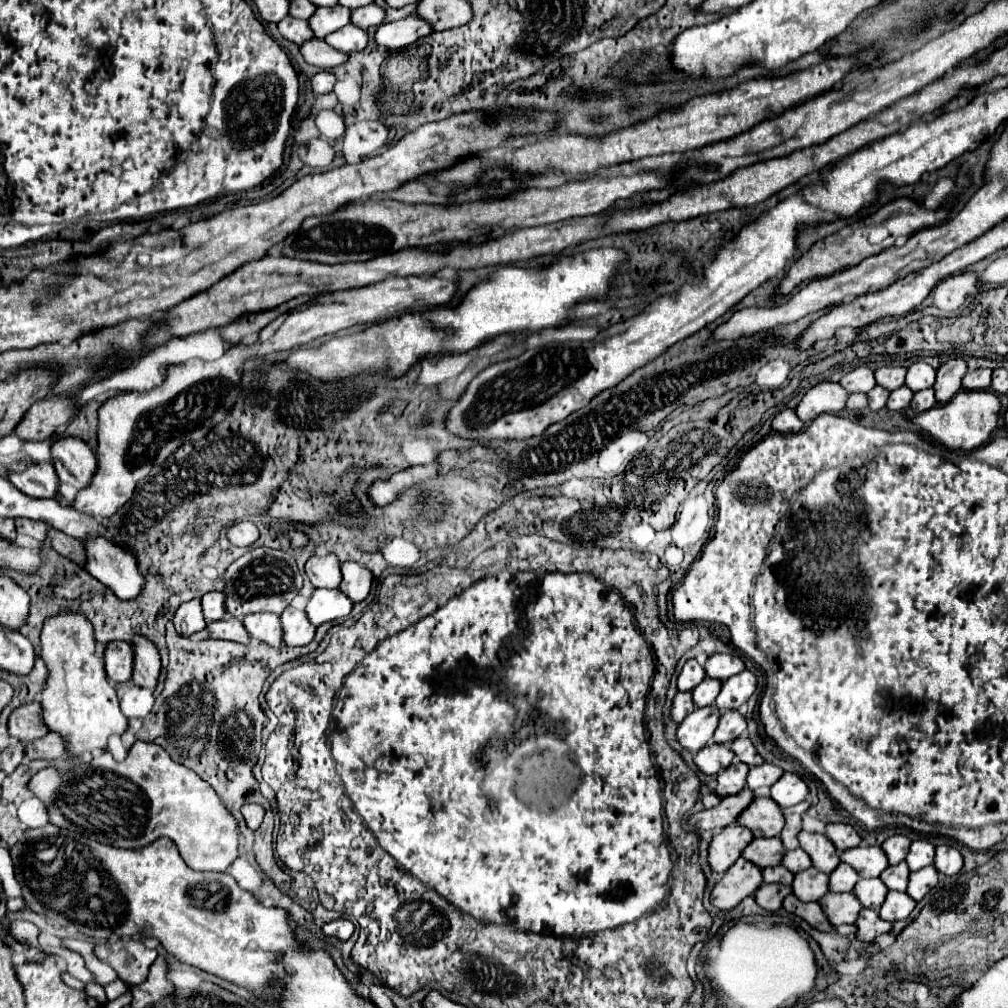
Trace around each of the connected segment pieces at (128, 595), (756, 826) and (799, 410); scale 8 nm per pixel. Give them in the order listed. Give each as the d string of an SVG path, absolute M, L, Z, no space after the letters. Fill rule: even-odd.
M93 542L93 546L85 546L85 550L89 554L85 570L113 590L119 600L131 602L141 594L145 580L131 554L117 550L117 546L109 546L109 542Z
M755 796L737 822L749 828L755 838L773 838L781 834L785 818L781 818L781 808L769 796Z
M821 382L813 386L803 400L797 404L795 414L801 422L811 422L819 414L833 414L841 412L847 402L847 390L835 382Z

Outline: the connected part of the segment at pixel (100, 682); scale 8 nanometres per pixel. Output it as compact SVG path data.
M59 612L43 622L39 640L37 658L41 658L49 668L41 692L45 726L49 732L61 734L69 758L77 758L83 752L105 750L111 734L123 734L127 730L127 718L119 708L115 686L105 678L103 660L95 656L91 622L85 614Z

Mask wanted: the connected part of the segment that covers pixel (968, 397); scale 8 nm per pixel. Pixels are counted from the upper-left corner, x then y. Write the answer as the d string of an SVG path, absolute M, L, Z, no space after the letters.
M963 390L955 394L947 404L931 408L913 418L913 422L937 444L951 450L975 450L989 440L989 434L997 428L999 418L999 398L989 390Z

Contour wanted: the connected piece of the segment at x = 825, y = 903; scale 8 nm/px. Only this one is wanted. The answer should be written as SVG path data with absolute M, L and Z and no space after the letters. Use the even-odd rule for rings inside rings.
M827 892L819 900L819 906L823 908L823 912L833 928L837 928L841 924L853 924L861 910L861 902L857 902L857 898L853 898L853 892L845 892L845 894Z

